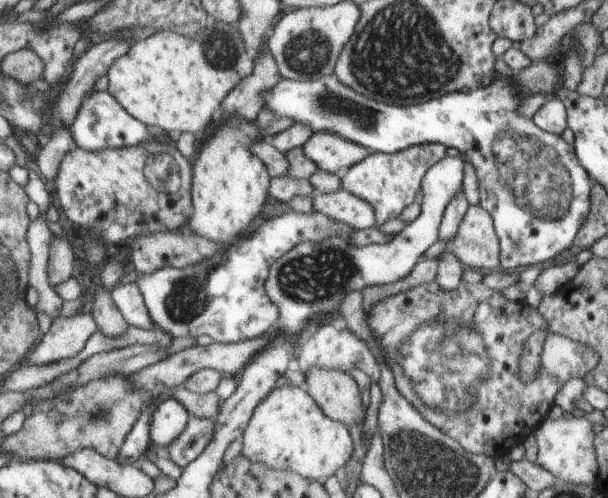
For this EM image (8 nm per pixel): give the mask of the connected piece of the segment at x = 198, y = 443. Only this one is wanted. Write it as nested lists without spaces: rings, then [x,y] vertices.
[[[191,416],[190,424],[186,424],[186,432],[182,432],[178,440],[174,440],[174,448],[167,447],[164,455],[181,469],[188,467],[209,446],[214,437],[214,428],[217,428],[215,419]]]

